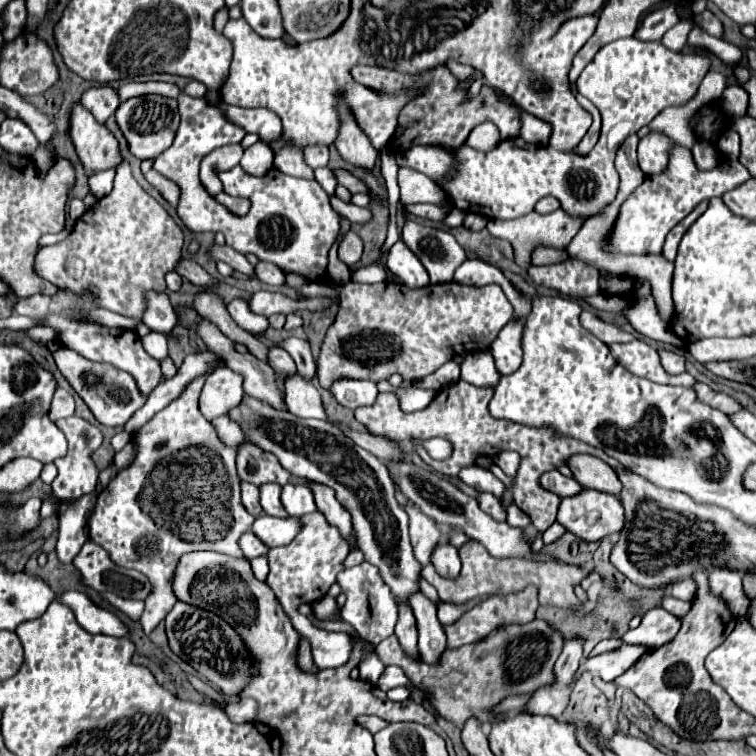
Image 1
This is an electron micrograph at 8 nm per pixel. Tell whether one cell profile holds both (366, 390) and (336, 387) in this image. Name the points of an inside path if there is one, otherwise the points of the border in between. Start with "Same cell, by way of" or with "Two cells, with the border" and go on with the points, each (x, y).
Same cell, by way of (351, 386)

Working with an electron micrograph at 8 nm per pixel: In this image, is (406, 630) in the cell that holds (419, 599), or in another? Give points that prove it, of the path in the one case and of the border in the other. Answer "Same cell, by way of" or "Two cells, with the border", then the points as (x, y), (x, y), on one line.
Two cells, with the border (410, 605), (410, 607), (412, 608), (412, 613), (415, 615), (416, 618), (416, 625), (418, 630), (418, 651), (420, 661)

